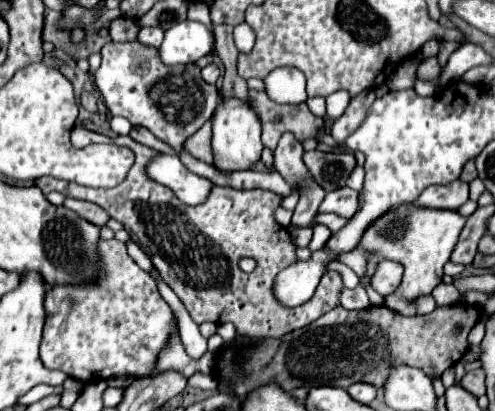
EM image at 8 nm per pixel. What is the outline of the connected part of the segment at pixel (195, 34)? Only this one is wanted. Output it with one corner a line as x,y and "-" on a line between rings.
188,19
166,31
160,45
160,57
166,65
194,63
200,57
212,53
214,43
214,33
206,25

